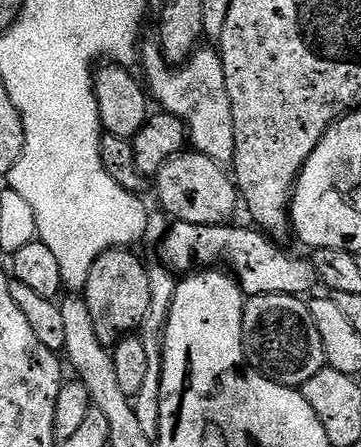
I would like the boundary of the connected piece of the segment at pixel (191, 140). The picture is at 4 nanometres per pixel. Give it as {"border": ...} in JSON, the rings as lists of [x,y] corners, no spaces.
{"border":[[[157,46],[145,47],[140,51],[140,64],[146,70],[145,86],[148,88],[148,95],[151,100],[159,103],[165,114],[176,117],[185,127],[188,136],[188,143],[193,150],[204,157],[212,157],[212,161],[223,165],[230,165],[234,162],[236,153],[236,129],[232,125],[232,101],[228,101],[228,85],[224,81],[224,65],[221,54],[217,50],[202,51],[195,50],[194,54],[185,63],[171,65],[166,62],[161,50]]]}

